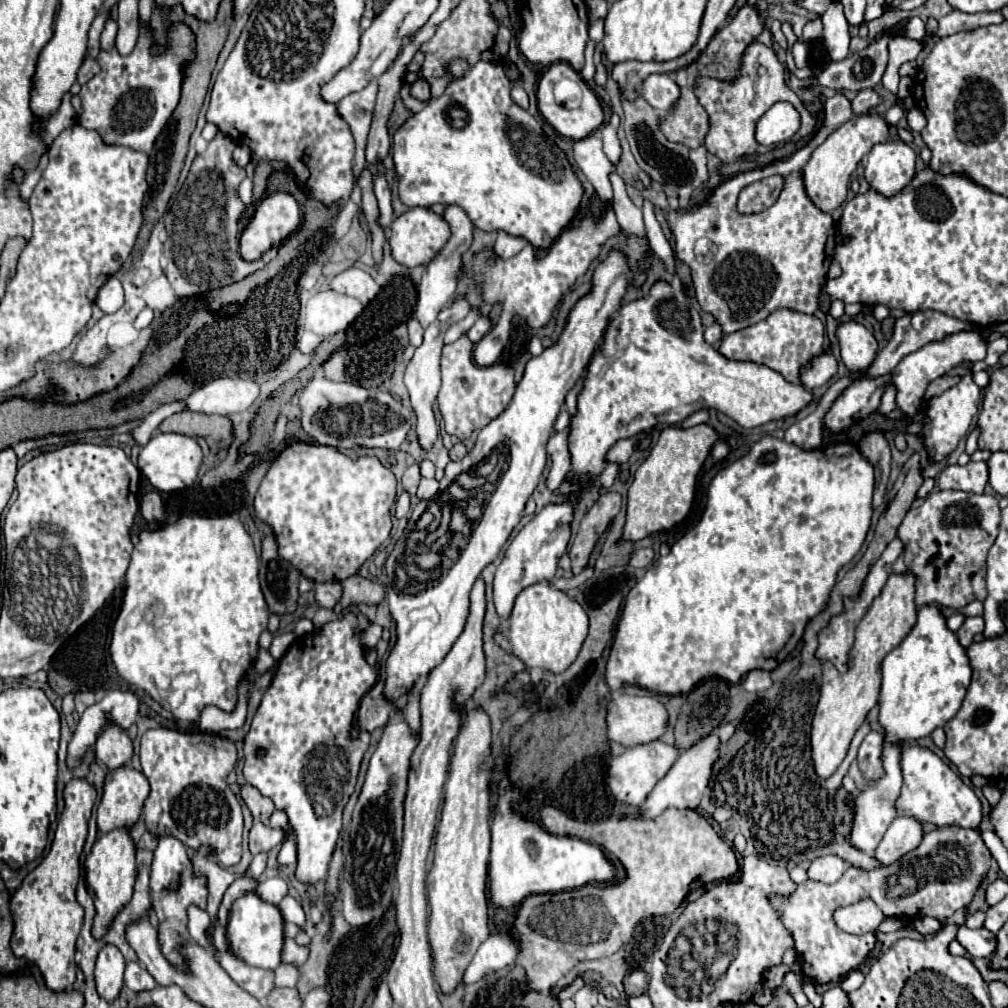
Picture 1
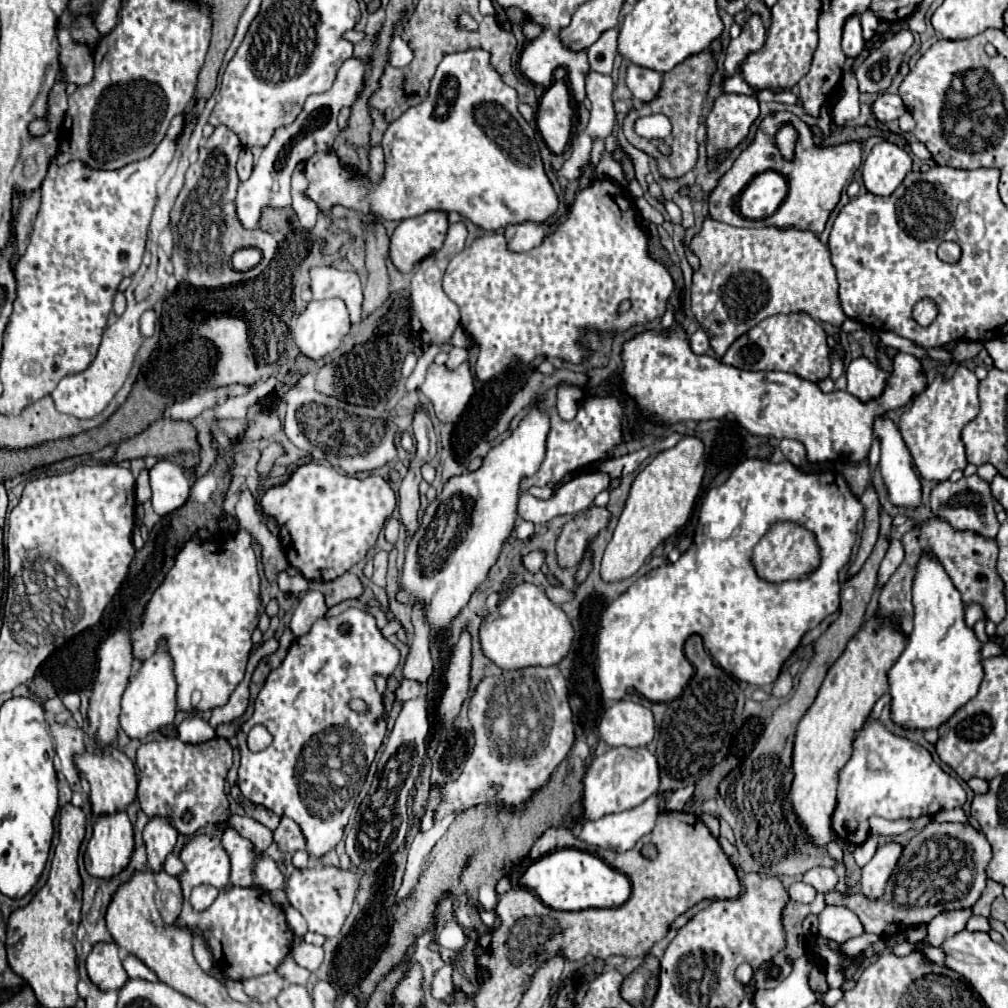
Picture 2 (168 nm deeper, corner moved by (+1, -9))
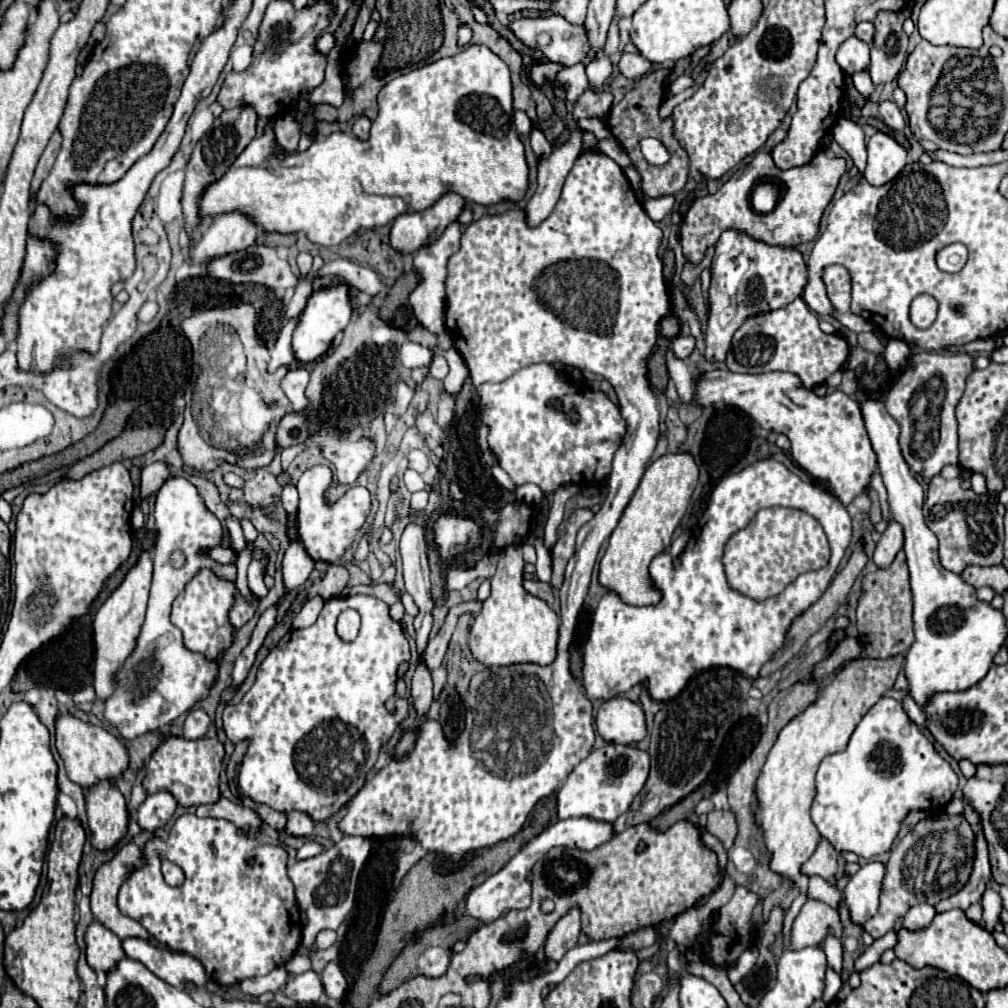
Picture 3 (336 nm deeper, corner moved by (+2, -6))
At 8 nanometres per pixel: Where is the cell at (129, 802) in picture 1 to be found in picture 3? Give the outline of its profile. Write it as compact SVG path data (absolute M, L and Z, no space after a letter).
M60 714L56 718L56 748L60 752L60 758L64 760L68 778L86 790L94 788L104 780L116 782L126 772L130 762L124 742L114 738L104 728L86 724L72 714Z

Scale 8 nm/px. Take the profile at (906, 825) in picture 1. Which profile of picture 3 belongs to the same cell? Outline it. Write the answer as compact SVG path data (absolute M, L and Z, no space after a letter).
M868 862L846 884L844 900L856 924L872 918L880 904L880 890L886 866L882 862Z

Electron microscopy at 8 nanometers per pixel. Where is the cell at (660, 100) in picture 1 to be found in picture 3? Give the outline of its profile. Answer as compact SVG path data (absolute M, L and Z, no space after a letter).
M622 54L618 68L628 80L640 80L642 76L646 76L652 70L652 64L646 58L642 58L640 54Z

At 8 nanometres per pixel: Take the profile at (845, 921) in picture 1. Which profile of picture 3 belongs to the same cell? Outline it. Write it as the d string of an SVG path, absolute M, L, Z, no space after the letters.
M806 900L800 914L794 920L792 926L792 944L788 948L804 948L804 946L816 946L826 936L842 936L842 920L840 912L824 902L818 900Z

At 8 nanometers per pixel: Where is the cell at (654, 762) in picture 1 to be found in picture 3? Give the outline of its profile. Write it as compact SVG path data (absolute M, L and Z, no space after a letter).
M606 744L604 748L592 750L586 760L574 766L574 770L568 774L566 782L558 790L558 816L560 818L592 816L596 820L614 822L620 814L624 814L630 808L632 800L646 784L648 770L650 770L650 756L634 746Z

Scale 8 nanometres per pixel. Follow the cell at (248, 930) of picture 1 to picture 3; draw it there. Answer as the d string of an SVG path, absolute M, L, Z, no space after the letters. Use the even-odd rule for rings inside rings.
M184 814L174 822L166 840L156 836L146 844L144 858L146 866L134 870L134 874L130 874L130 878L120 888L120 912L138 920L156 940L170 946L172 950L198 958L214 982L232 986L246 978L266 976L276 966L286 964L294 956L300 944L302 924L298 906L294 902L294 886L290 886L290 878L286 874L288 854L284 848L260 846L252 838L238 832L232 822ZM162 858L178 864L184 870L186 880L182 886L172 888L164 882L160 872ZM246 860L254 860L254 866L246 866Z

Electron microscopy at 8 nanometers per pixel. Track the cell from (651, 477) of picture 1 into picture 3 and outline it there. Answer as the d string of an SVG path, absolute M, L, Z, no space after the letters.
M690 452L664 454L646 468L642 482L634 492L632 500L628 502L618 526L610 534L606 552L600 560L598 582L618 592L626 604L646 606L658 602L660 598L658 590L650 590L652 586L648 578L648 564L666 546L670 546L670 538L688 510L696 484L698 484L698 466Z

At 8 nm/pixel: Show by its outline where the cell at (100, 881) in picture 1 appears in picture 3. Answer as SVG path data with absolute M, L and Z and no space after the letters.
M100 782L86 794L86 812L88 812L88 826L90 826L90 844L96 850L110 850L114 848L128 832L128 810L124 796L120 790L110 782Z

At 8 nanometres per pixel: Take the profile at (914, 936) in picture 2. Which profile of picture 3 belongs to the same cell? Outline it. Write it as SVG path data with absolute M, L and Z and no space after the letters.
M918 904L914 908L908 910L908 914L904 916L904 922L902 922L902 928L910 930L910 932L920 932L920 930L926 930L932 920L936 916L936 910L932 906L926 906L926 904Z

